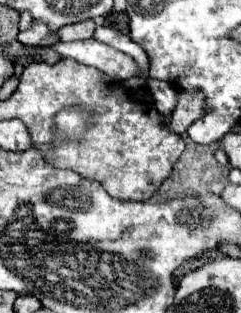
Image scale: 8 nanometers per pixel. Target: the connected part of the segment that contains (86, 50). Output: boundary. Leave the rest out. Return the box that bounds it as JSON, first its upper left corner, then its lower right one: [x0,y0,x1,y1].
[25,38,137,82]

